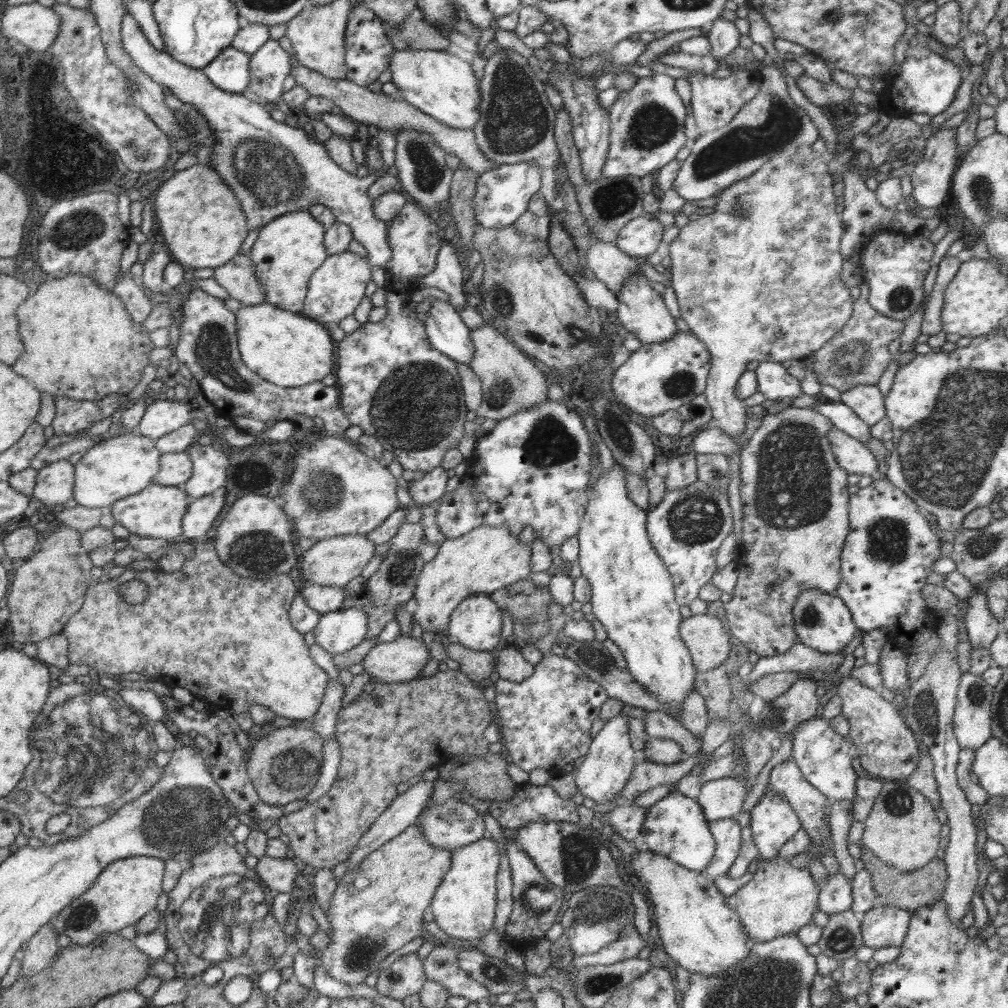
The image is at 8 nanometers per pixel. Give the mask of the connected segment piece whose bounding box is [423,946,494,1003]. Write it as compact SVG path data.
M434 947L423 961L427 980L439 982L450 995L463 996L471 1002L482 998L494 1000L494 996L479 982L476 982L465 970L460 968L457 949L454 947Z

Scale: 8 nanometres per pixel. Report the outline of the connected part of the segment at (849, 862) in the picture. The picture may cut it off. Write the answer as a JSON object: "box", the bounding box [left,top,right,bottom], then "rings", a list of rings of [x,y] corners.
{"box":[830,800,857,882],"rings":[[[835,800],[830,807],[831,840],[834,856],[839,868],[850,882],[857,873],[854,859],[848,854],[848,830],[853,822],[853,803],[849,800]]]}

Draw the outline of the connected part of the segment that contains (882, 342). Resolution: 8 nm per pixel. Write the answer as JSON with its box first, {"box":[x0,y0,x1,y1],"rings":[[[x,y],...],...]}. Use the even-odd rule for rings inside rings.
{"box":[800,282,904,391],"rings":[[[865,282],[860,285],[860,296],[858,299],[853,300],[853,311],[848,319],[848,322],[842,327],[842,330],[839,330],[834,336],[823,344],[818,350],[815,350],[813,353],[810,353],[807,357],[800,359],[801,366],[808,366],[806,372],[809,372],[811,369],[814,374],[817,374],[820,384],[828,384],[828,386],[833,386],[838,390],[844,391],[856,386],[858,384],[878,384],[880,376],[884,374],[886,368],[892,361],[892,355],[888,351],[888,346],[892,340],[901,337],[901,332],[904,328],[903,321],[898,319],[890,318],[885,314],[880,314],[876,309],[870,306],[868,302],[870,285]]]}

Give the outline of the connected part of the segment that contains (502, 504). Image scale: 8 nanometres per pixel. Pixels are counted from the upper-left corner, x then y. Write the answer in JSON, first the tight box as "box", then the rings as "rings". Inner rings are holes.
{"box":[436,399,592,549],"rings":[[[547,399],[536,406],[521,410],[499,421],[483,437],[477,439],[473,458],[468,471],[461,478],[461,484],[449,495],[443,495],[436,509],[436,522],[446,539],[454,539],[479,526],[507,526],[533,528],[535,538],[550,549],[561,546],[567,539],[577,536],[580,522],[585,515],[589,501],[590,452],[592,445],[588,431],[584,429],[583,416],[568,409],[562,401]]]}

